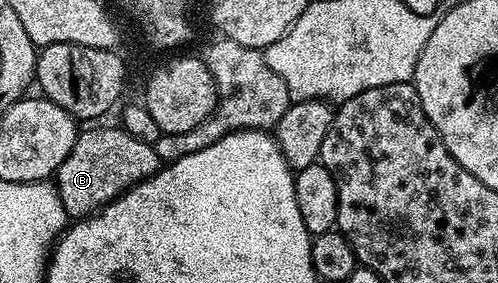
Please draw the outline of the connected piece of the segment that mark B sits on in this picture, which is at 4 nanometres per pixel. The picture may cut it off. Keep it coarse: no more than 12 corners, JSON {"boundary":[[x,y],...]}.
{"boundary":[[123,126],[85,127],[58,166],[69,217],[91,215],[162,167]]}

